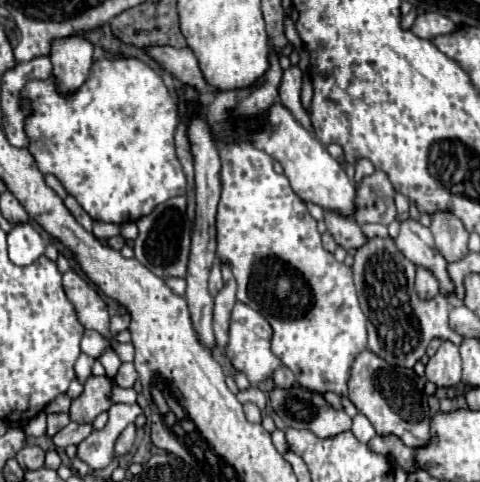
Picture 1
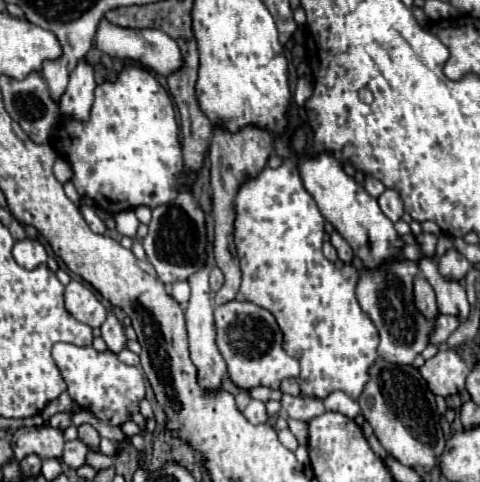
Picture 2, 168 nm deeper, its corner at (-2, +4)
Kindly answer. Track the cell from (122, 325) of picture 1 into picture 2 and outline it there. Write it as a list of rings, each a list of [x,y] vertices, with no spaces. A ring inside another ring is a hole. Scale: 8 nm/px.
[[[108,314],[106,322],[102,324],[102,338],[112,352],[120,352],[124,348],[126,344],[124,328],[122,328],[122,322],[114,314]]]

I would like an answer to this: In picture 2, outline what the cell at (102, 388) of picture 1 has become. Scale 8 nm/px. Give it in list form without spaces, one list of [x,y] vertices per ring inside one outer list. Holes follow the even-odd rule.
[[[80,424],[80,426],[78,426],[78,438],[84,440],[86,444],[90,444],[94,450],[98,450],[100,436],[98,436],[98,432],[96,432],[90,424]]]

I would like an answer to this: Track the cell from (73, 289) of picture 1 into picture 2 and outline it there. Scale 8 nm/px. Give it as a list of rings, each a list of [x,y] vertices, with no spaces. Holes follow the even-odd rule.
[[[70,280],[64,292],[66,310],[80,322],[88,326],[100,326],[106,320],[106,308],[96,298],[96,294],[78,280]]]

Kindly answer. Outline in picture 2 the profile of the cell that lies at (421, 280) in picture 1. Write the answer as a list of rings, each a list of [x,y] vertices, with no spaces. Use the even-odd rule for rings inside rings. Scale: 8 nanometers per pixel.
[[[416,276],[416,280],[414,280],[414,300],[416,300],[418,310],[426,318],[436,318],[438,316],[434,288],[430,286],[430,282],[424,276]]]

